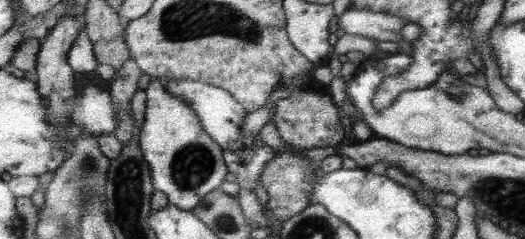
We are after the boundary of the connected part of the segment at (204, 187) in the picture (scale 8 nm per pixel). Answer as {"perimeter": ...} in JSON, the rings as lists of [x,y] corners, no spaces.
{"perimeter":[[[156,78],[146,92],[146,118],[140,145],[152,164],[154,184],[157,190],[169,197],[172,204],[193,211],[210,193],[220,189],[230,174],[224,160],[224,148],[206,130],[198,111],[188,99],[175,96]]]}

